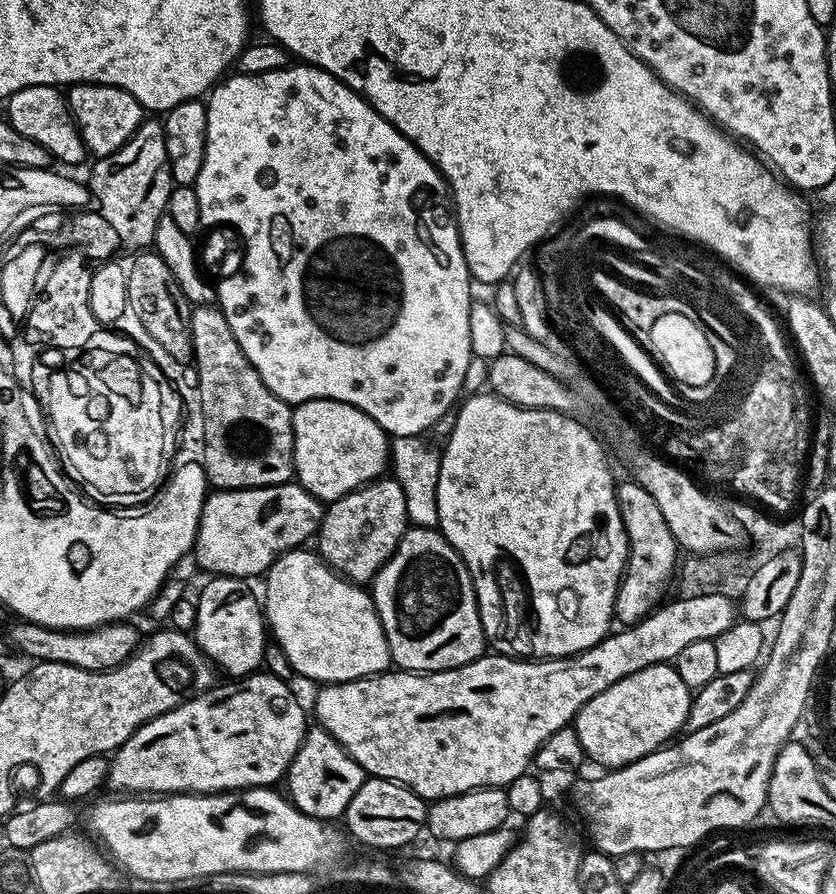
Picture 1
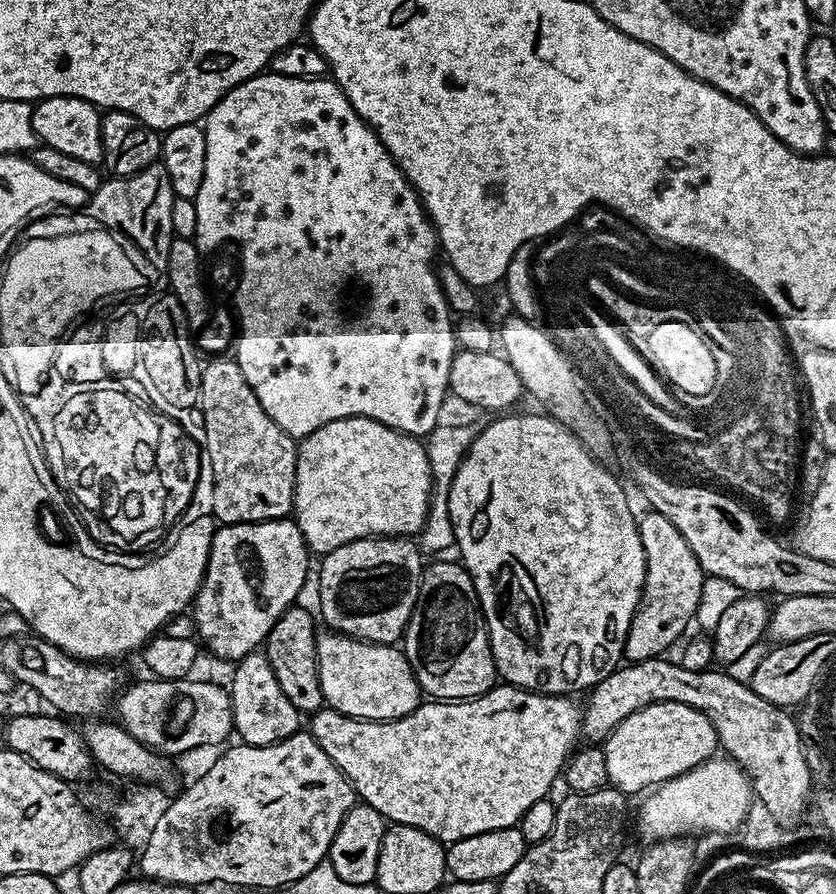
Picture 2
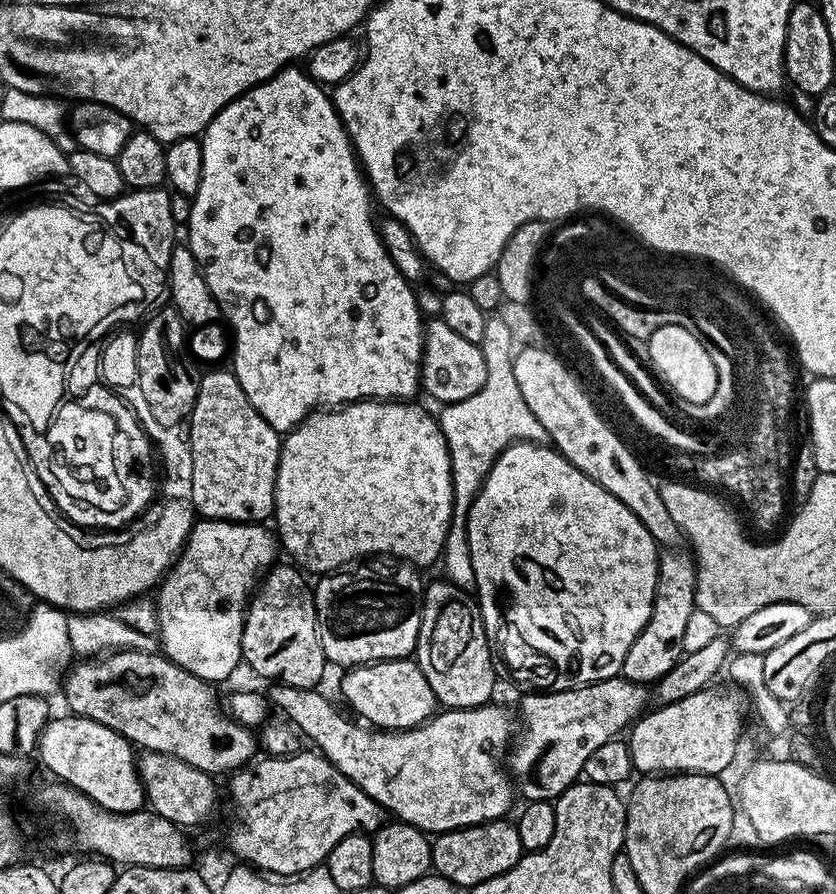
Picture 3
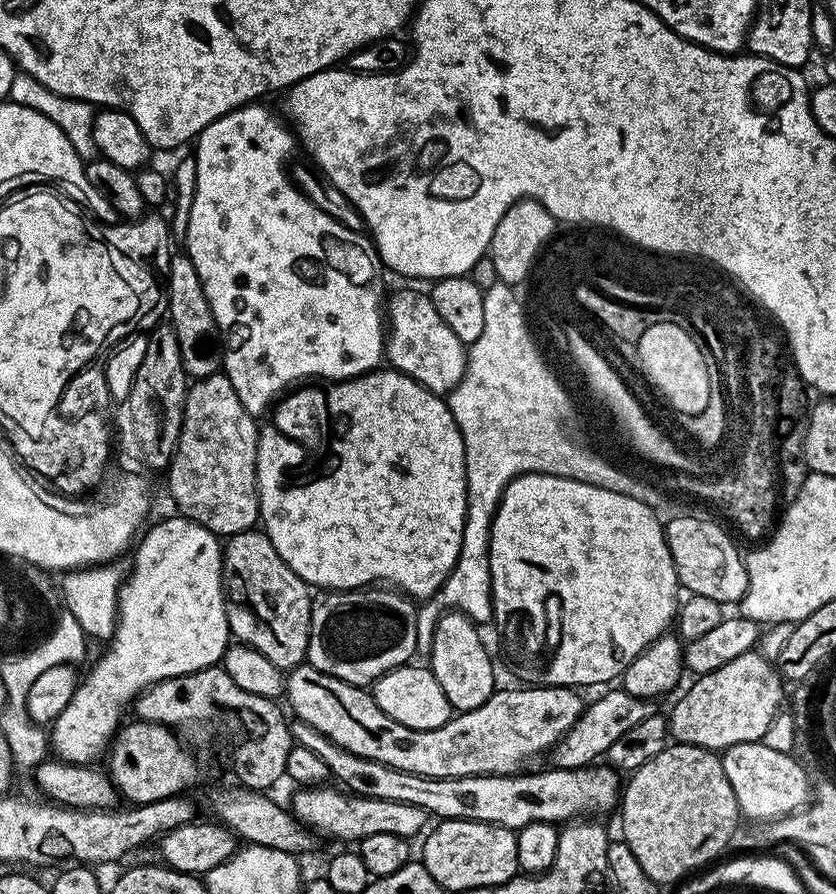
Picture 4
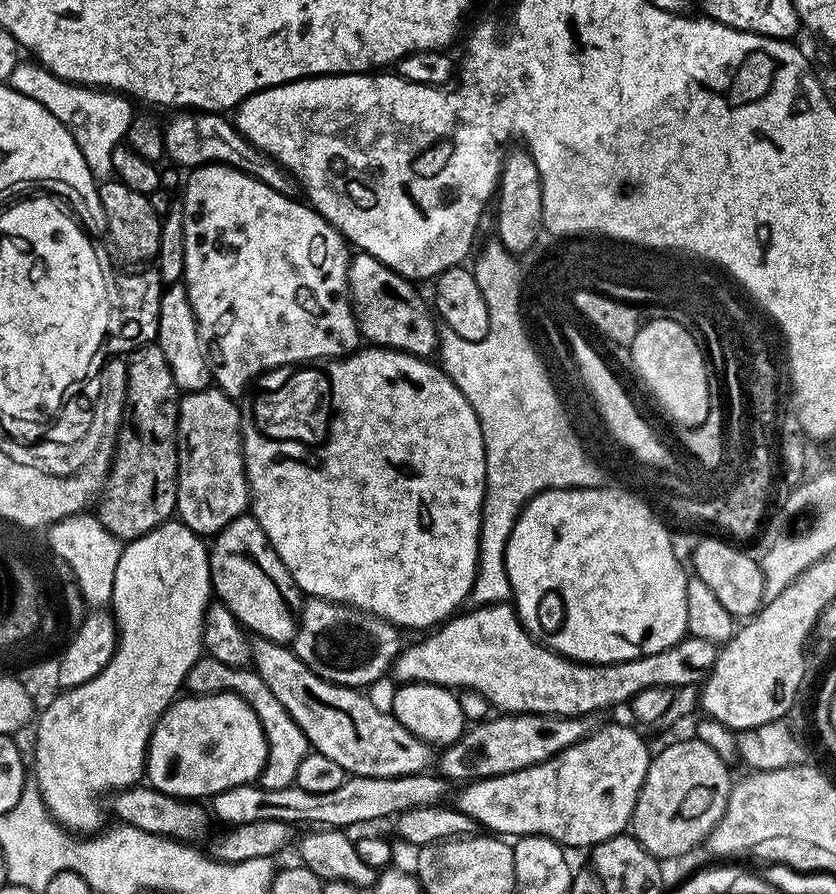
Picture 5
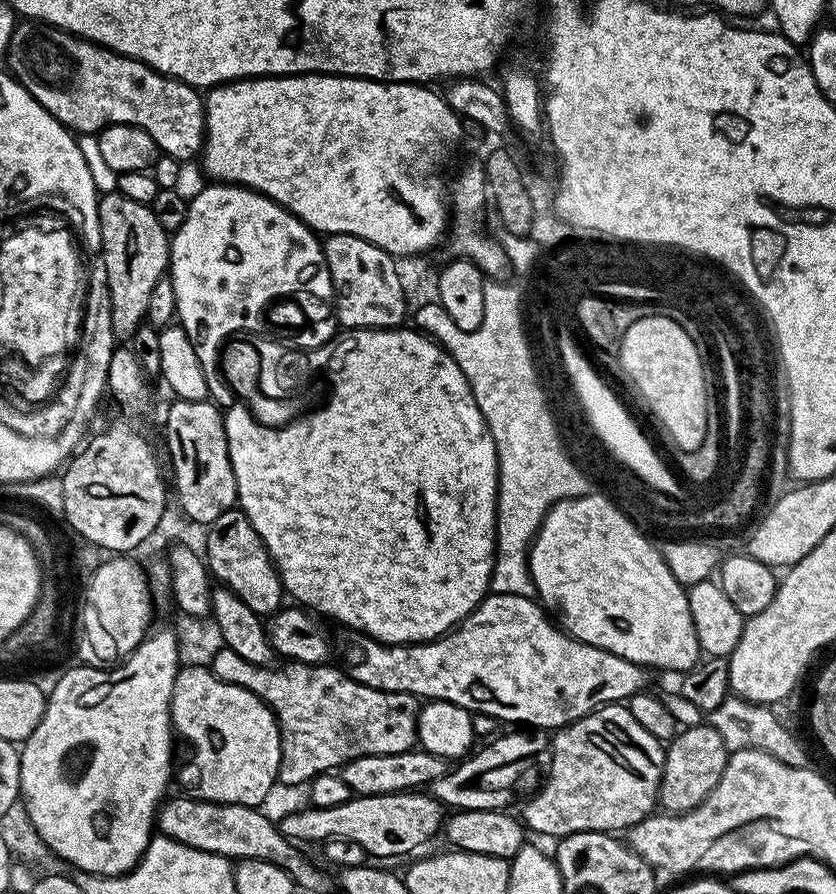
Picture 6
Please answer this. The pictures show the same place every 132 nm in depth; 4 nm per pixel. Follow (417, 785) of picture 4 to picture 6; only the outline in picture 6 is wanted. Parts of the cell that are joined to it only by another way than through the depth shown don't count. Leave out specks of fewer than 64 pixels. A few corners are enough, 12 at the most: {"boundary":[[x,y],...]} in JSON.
{"boundary":[[623,703],[550,740],[522,820],[623,833],[653,815],[665,745]]}

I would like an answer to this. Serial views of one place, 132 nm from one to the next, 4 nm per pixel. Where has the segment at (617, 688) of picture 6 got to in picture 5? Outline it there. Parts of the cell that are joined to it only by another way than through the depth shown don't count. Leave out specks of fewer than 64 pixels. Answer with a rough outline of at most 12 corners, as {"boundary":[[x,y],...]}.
{"boundary":[[507,604],[401,647],[390,676],[504,714],[591,717],[699,685],[717,645],[685,636],[616,664],[568,660]]}

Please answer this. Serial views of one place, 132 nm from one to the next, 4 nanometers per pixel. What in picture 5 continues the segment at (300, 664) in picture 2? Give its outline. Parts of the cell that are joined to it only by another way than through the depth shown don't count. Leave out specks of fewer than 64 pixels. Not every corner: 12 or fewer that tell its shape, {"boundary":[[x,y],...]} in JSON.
{"boundary":[[255,516],[215,533],[215,599],[249,633],[296,636],[302,593]]}

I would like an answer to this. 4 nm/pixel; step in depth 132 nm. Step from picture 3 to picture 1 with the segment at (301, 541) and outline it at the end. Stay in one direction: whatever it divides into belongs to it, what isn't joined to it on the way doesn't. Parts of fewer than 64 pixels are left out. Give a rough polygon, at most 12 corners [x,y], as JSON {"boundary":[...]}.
{"boundary":[[356,409],[295,433],[295,479],[331,502],[385,475],[390,437]]}

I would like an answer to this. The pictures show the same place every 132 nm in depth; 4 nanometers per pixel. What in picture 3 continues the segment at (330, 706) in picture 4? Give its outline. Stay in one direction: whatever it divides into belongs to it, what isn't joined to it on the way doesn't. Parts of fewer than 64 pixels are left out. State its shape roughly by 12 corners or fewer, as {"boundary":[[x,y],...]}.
{"boundary":[[612,676],[524,694],[506,764],[525,801],[555,802],[586,758],[649,707]]}

